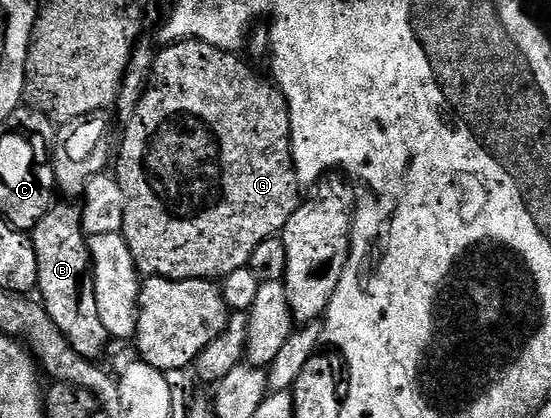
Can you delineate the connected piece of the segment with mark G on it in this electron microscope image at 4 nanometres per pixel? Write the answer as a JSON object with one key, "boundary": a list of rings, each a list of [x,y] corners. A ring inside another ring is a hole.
{"boundary":[[[188,39],[184,42],[178,42],[171,44],[160,49],[162,52],[158,54],[153,60],[153,73],[149,76],[150,88],[146,90],[141,96],[141,101],[137,104],[137,109],[133,112],[133,117],[129,120],[129,125],[125,128],[125,137],[120,137],[119,151],[115,156],[115,175],[117,181],[121,183],[121,189],[125,195],[125,227],[123,229],[123,235],[127,243],[131,254],[135,258],[137,263],[137,270],[141,273],[142,277],[146,276],[162,276],[168,280],[207,280],[210,278],[224,278],[231,275],[235,270],[246,267],[251,258],[251,254],[255,254],[255,246],[259,246],[259,242],[263,242],[267,238],[278,235],[284,229],[285,223],[291,218],[291,214],[295,214],[295,210],[303,202],[303,185],[297,180],[297,170],[293,165],[293,130],[291,128],[291,118],[289,117],[289,103],[285,101],[284,94],[281,93],[281,89],[276,87],[272,79],[266,78],[265,80],[261,76],[257,76],[257,72],[249,64],[244,64],[240,60],[240,55],[237,52],[227,52],[223,48],[216,48],[211,44],[205,44],[201,40]]]}

